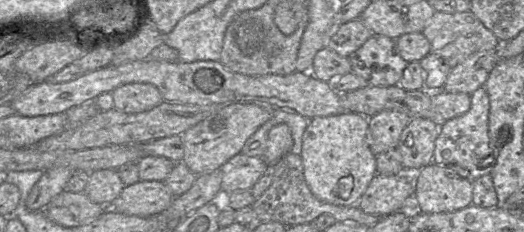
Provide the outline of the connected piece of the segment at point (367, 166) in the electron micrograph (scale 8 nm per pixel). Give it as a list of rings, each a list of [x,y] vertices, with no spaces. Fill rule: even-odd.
[[[357,113],[309,119],[300,156],[305,181],[317,199],[340,206],[358,203],[377,174],[376,156],[368,145],[368,128],[368,118]]]

